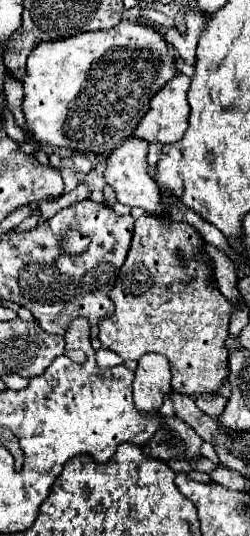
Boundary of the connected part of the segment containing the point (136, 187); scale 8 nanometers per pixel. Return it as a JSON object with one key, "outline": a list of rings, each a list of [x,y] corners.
{"outline":[[[135,135],[131,139],[125,139],[125,143],[121,147],[111,151],[111,155],[107,159],[107,169],[103,175],[105,175],[107,185],[111,185],[115,189],[119,203],[129,205],[129,207],[141,207],[147,213],[159,213],[163,209],[161,191],[159,191],[159,185],[155,183],[155,179],[149,175],[147,149],[149,149],[149,143],[145,139],[139,139]]]}

